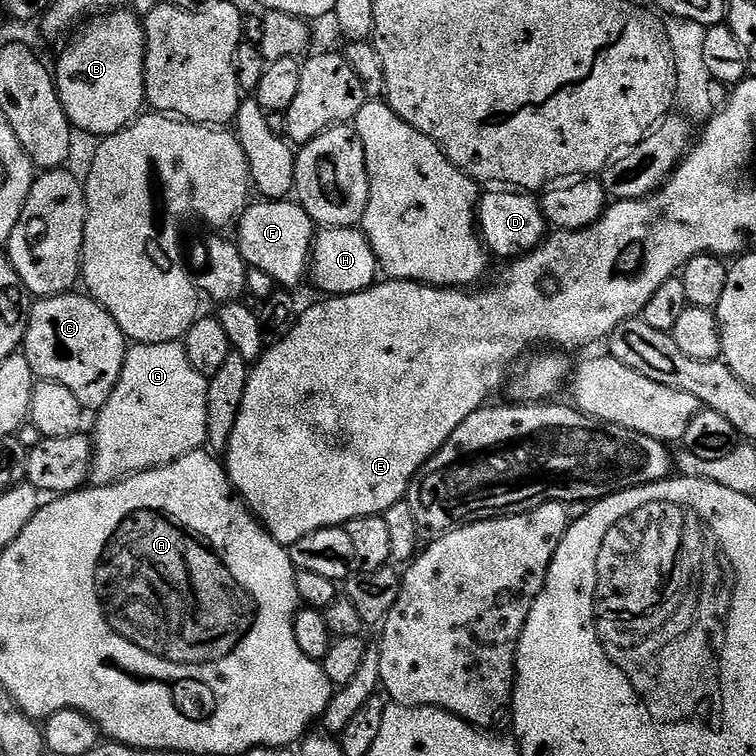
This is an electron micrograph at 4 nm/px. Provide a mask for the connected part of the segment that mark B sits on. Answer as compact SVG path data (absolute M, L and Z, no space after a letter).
M132 10L93 15L68 42L56 68L54 64L54 79L73 129L77 133L89 132L95 138L121 132L146 108L144 26L141 17L136 17Z

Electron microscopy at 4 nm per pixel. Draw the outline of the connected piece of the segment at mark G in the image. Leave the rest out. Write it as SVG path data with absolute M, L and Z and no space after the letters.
M133 343L126 354L126 362L122 366L122 374L118 378L118 386L114 386L114 394L110 394L110 402L102 406L100 411L95 413L96 440L94 436L94 451L90 461L90 480L93 485L116 484L135 472L145 472L151 468L161 468L163 464L174 462L191 452L199 452L207 445L206 438L206 398L208 397L209 377L198 374L194 366L190 366L190 358L186 358L186 350L183 343L174 344L138 344Z

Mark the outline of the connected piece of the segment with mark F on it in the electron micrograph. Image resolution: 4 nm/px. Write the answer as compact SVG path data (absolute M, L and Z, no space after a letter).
M291 199L282 200L264 200L255 204L249 203L244 211L238 217L238 223L235 225L234 243L241 252L249 269L261 272L264 276L269 276L274 283L278 284L281 289L295 290L310 272L310 261L312 259L312 241L314 239L314 225L310 214L299 202L293 202Z

